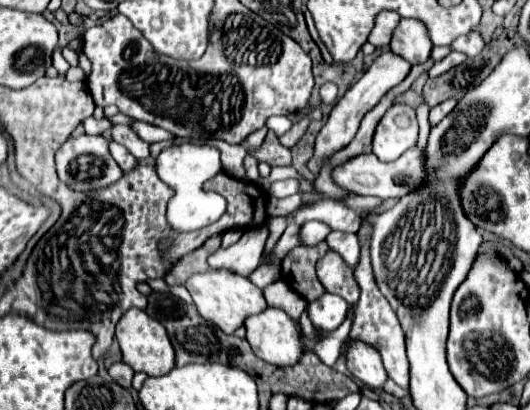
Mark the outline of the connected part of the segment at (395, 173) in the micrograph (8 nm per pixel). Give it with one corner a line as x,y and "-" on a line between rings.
413,147
405,151
397,161
383,163
377,159
377,155
359,155
345,163
343,167
337,167
333,171
333,179
337,185
349,189
355,195
377,195
381,199
401,199
413,191
417,191
423,185
425,179
425,151
419,147

